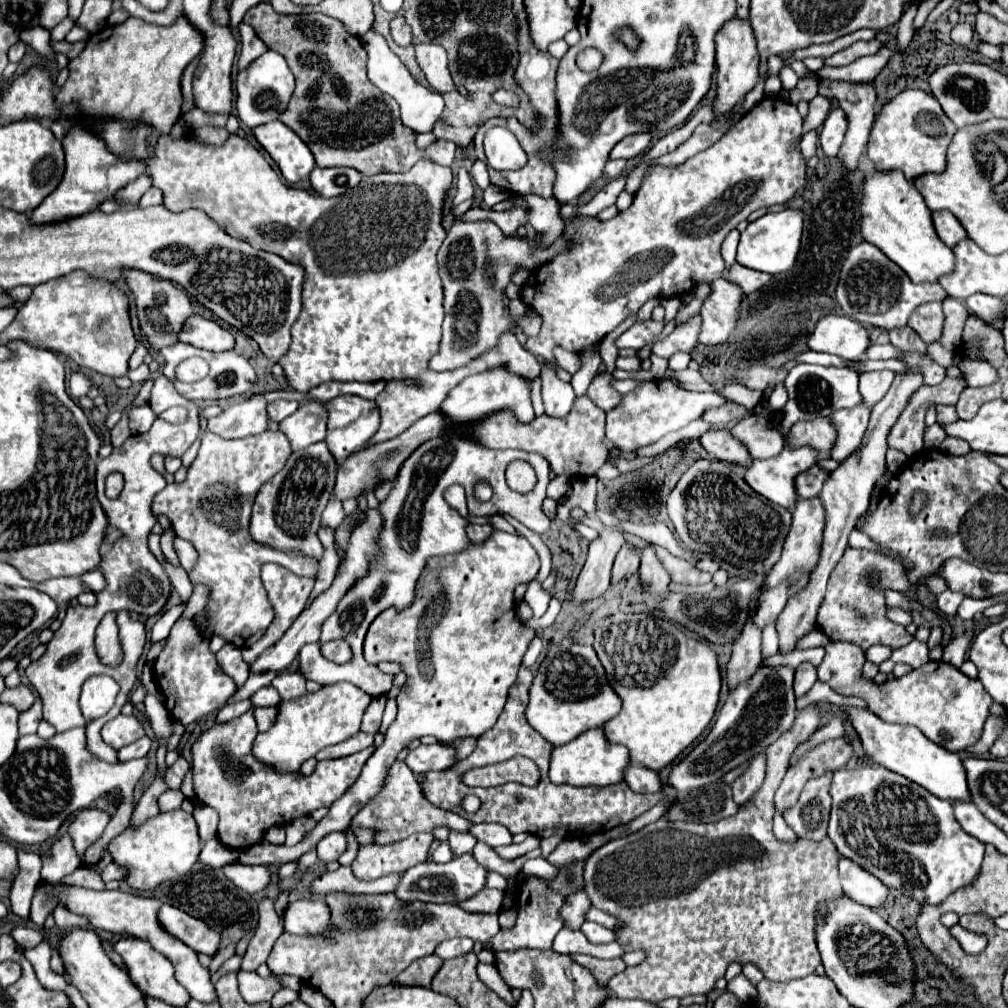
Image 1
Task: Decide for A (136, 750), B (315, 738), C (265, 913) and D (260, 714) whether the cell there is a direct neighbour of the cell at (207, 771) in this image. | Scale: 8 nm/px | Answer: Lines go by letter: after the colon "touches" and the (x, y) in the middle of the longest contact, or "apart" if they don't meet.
A: apart
B: touches (265, 764)
C: apart
D: touches (255, 720)

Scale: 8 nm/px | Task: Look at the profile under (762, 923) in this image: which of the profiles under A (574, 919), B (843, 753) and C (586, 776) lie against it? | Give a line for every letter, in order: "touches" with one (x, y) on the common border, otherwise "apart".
A: touches (588, 897)
B: touches (778, 787)
C: apart

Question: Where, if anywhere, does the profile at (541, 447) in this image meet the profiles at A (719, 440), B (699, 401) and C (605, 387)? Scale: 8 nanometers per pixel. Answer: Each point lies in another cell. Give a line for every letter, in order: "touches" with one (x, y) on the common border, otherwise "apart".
A: apart
B: touches (605, 424)
C: touches (594, 403)

